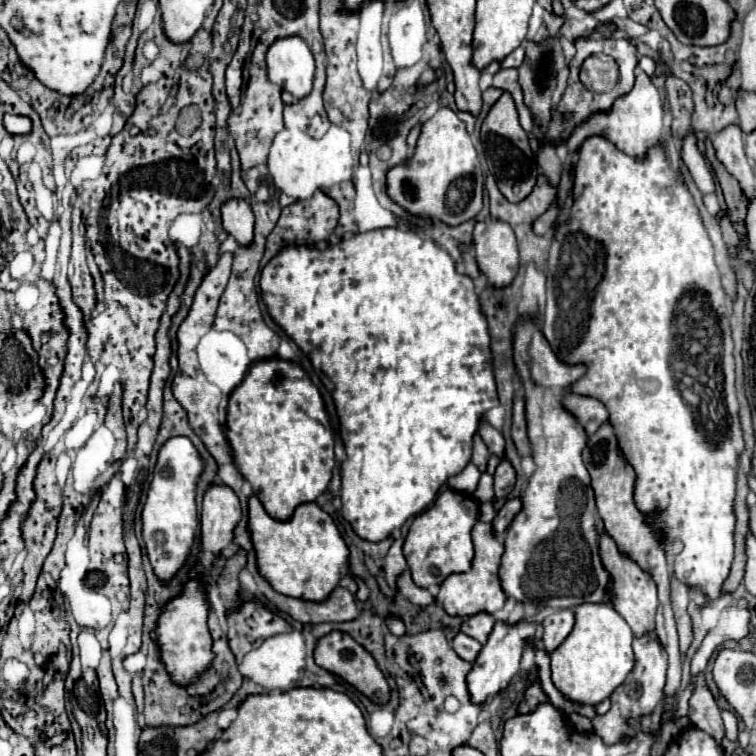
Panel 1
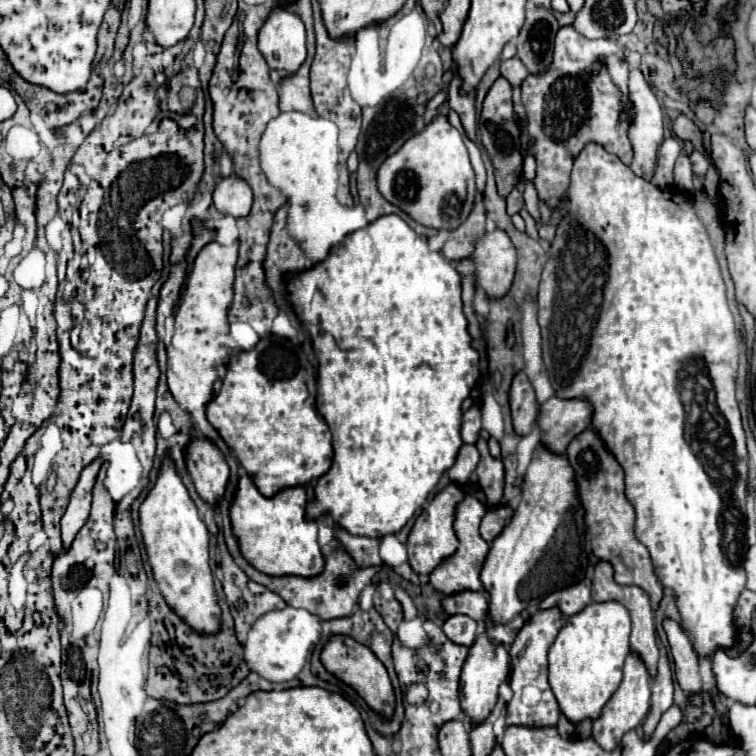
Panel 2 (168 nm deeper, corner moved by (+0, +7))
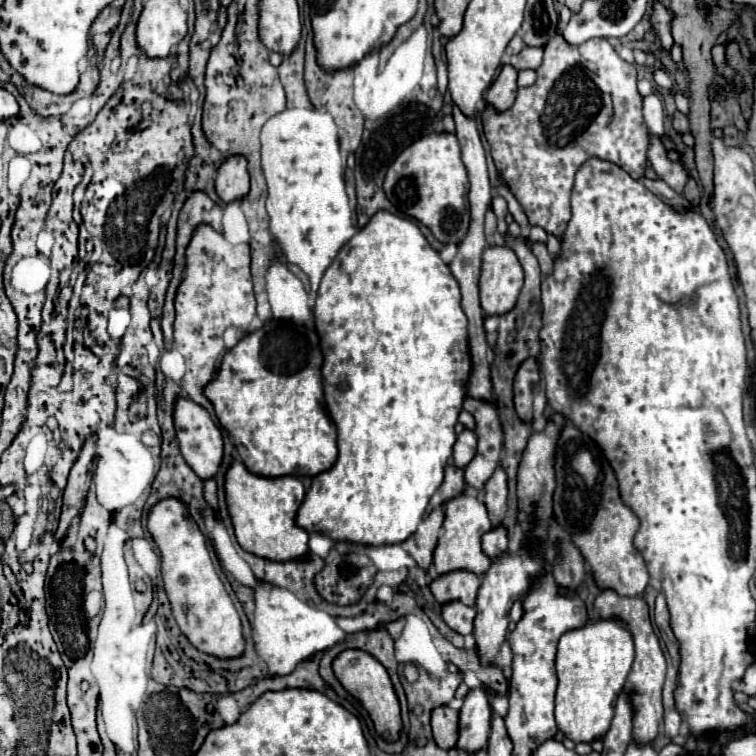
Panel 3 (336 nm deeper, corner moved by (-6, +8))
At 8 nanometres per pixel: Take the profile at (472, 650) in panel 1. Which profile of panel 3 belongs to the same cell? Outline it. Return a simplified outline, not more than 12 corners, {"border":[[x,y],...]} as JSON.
{"border":[[443,605],[443,621],[459,635],[473,633],[477,611],[467,605]]}

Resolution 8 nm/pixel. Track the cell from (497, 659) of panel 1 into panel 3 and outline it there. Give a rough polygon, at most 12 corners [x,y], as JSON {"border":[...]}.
{"border":[[471,689],[459,711],[459,749],[483,749],[493,709],[485,689]]}

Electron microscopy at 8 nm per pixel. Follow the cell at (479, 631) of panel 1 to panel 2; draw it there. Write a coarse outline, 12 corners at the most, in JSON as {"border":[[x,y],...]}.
{"border":[[463,590],[441,598],[447,614],[465,614],[481,622],[487,594]]}

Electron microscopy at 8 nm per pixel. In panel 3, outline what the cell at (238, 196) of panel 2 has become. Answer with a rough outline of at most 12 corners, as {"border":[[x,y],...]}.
{"border":[[229,157],[217,171],[217,195],[233,203],[249,195],[245,157]]}

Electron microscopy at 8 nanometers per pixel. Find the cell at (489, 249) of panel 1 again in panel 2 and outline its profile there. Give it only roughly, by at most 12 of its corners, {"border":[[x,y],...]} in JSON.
{"border":[[503,230],[481,236],[473,252],[477,286],[503,298],[517,264]]}

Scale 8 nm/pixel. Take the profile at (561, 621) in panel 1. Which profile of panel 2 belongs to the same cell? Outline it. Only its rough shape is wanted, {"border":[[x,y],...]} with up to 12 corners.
{"border":[[583,578],[569,590],[557,590],[541,608],[559,606],[573,616],[591,604],[591,580]]}

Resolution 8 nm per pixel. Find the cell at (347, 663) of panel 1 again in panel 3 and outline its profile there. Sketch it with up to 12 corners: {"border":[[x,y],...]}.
{"border":[[345,649],[335,677],[369,711],[377,733],[397,741],[399,701],[387,669]]}

